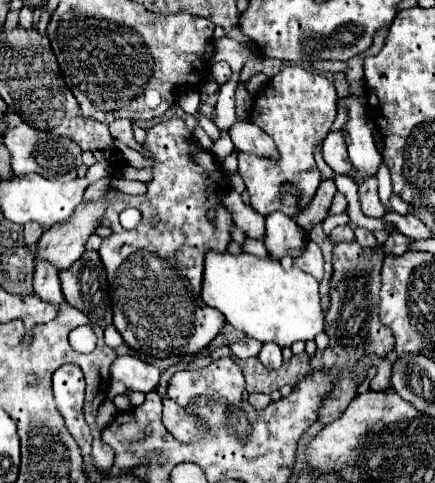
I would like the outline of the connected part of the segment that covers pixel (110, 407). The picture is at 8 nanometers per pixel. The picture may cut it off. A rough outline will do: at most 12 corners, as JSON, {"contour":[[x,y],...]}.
{"contour":[[106,400],[96,416],[96,424],[104,430],[116,416],[114,402]]}

